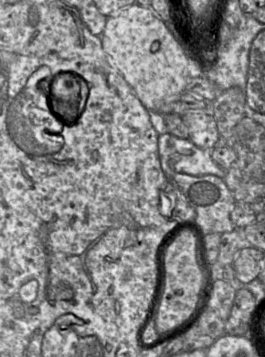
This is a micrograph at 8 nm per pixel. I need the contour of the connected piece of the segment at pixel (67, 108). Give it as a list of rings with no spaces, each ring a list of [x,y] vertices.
[[[71,74],[51,80],[52,105],[64,118],[75,118],[79,114],[80,84]]]

